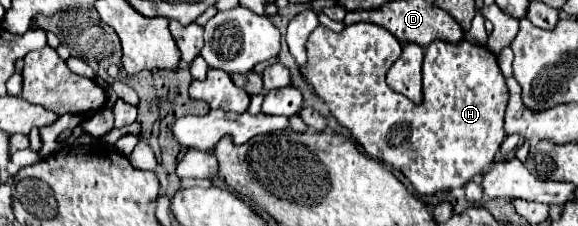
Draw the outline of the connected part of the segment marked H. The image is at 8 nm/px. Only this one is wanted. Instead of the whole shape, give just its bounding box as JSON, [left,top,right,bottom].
[303,23,509,195]

